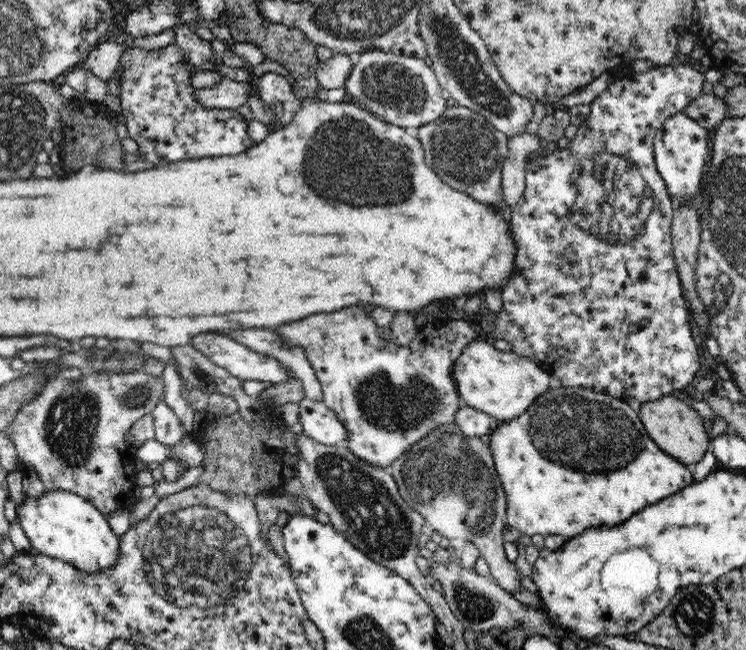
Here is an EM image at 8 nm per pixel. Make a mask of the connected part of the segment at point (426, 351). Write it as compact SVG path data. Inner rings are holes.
M350 306L350 308L342 308L342 310L334 312L334 314L306 316L304 320L296 320L296 322L292 322L292 324L284 324L284 326L280 326L280 328L274 328L273 331L281 336L282 344L285 344L288 348L301 348L305 352L321 384L323 394L322 400L326 403L328 408L334 410L338 420L341 420L342 424L346 427L347 441L345 445L348 447L348 450L368 464L386 468L386 466L390 466L392 463L396 462L399 456L402 456L415 442L423 439L438 425L455 422L456 411L463 405L463 402L459 398L456 383L451 375L451 368L453 362L464 350L464 347L473 340L476 340L480 335L477 334L472 325L464 321L464 319L438 318L437 320L427 322L420 328L413 342L408 344L408 346L399 347L392 339L382 339L378 333L376 333L376 328L378 328L378 325L376 325L371 314L364 312L362 306Z

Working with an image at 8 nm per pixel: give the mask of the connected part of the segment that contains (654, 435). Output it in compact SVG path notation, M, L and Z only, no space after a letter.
M664 395L659 399L641 403L639 417L648 436L666 453L683 465L700 462L710 450L712 438L704 429L704 419L687 403L685 398Z

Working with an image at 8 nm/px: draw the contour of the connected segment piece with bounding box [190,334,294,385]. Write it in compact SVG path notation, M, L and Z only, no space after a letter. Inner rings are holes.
M204 334L204 336L192 338L190 344L196 347L196 349L200 349L212 362L225 368L241 381L259 380L260 382L269 382L270 384L278 385L284 384L284 382L288 382L290 378L294 377L292 371L280 364L278 359L250 350L247 346L236 342L236 340L230 338L228 335L218 334L216 336L216 334Z

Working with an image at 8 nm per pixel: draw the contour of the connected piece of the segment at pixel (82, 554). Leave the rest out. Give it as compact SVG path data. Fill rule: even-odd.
M46 490L38 498L25 494L23 503L17 506L17 516L30 545L42 555L66 561L89 574L112 570L120 558L120 538L111 530L107 516L80 495L62 490Z

